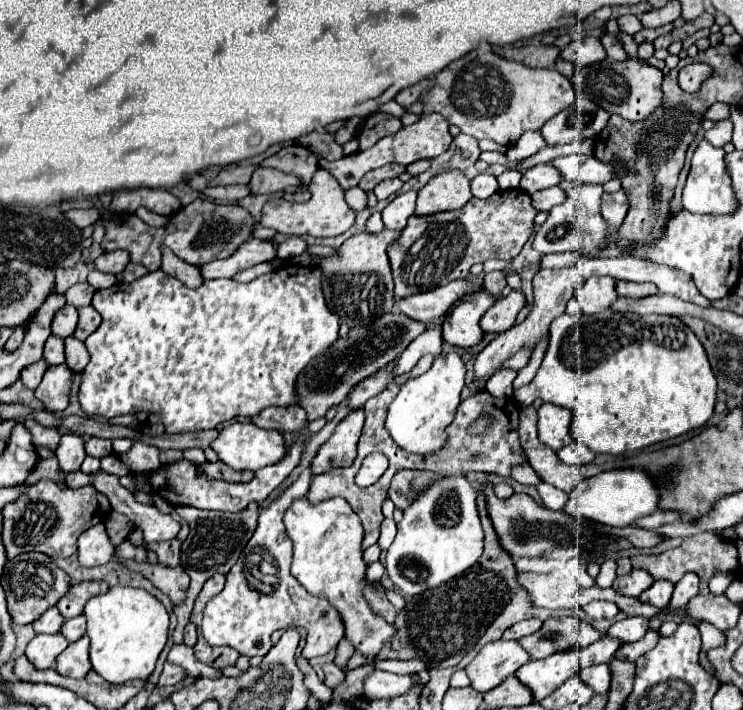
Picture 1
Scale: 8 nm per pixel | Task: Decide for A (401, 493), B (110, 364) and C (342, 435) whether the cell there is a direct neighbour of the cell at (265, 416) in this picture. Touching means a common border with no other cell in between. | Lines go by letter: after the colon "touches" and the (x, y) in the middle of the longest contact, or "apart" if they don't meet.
A: apart
B: touches (274, 405)
C: apart

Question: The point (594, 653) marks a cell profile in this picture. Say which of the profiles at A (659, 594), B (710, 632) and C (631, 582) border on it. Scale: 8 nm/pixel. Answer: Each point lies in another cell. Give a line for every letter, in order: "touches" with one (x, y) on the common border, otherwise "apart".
A: apart
B: apart
C: apart

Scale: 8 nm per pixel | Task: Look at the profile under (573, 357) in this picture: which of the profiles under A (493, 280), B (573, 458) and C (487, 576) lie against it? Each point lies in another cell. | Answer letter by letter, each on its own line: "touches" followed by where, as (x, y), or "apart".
A: apart
B: touches (586, 446)
C: apart

